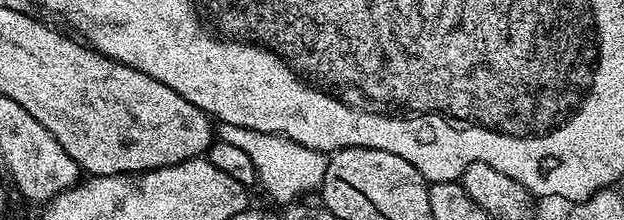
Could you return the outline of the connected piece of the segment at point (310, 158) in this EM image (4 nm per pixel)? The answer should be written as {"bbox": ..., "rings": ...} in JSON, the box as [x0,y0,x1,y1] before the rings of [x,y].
{"bbox":[218,124,328,202],"rings":[[[220,124],[218,136],[221,141],[238,146],[250,158],[256,171],[259,186],[268,191],[272,200],[292,202],[300,198],[303,192],[315,193],[323,184],[328,169],[328,156],[310,146],[302,146],[285,136],[246,130],[233,124]]]}

